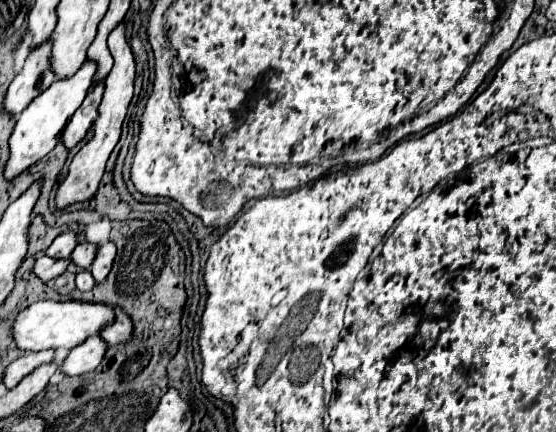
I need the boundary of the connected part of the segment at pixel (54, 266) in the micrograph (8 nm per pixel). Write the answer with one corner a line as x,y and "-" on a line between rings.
39,254
35,258
35,266
33,266
33,274
39,276
39,280
47,282
47,280
53,280
57,278
59,274
65,272
65,268
71,264
71,260
55,260
55,258
49,258
45,254

